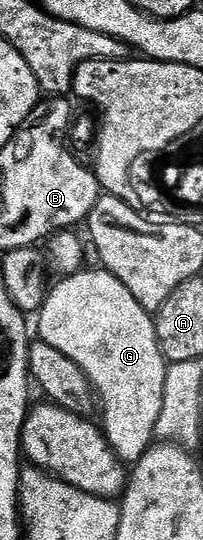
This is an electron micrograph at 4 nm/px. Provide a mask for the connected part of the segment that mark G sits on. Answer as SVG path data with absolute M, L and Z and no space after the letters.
M84 268L77 274L66 275L66 277L62 279L64 282L57 283L55 287L52 285L50 289L46 291L43 306L37 312L37 319L39 318L39 334L37 334L37 338L38 341L49 344L50 347L64 353L65 356L67 356L69 360L73 360L74 364L77 364L85 376L88 377L97 399L98 409L101 412L103 409L101 429L103 435L107 437L107 443L113 448L113 452L124 464L134 464L138 462L140 456L156 441L157 435L155 429L157 428L157 420L161 416L161 404L165 396L165 380L167 379L169 363L167 359L163 357L163 353L159 347L154 317L152 317L145 308L141 308L141 304L137 304L137 300L133 300L133 292L129 292L129 288L125 288L125 284L121 284L121 280L117 280L117 276L113 276L105 268L98 269L99 270L90 270L90 268Z

